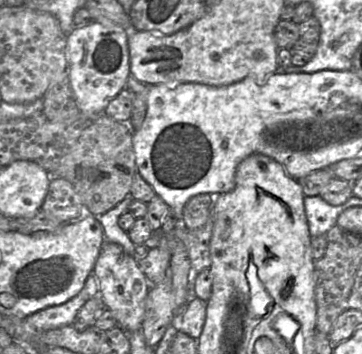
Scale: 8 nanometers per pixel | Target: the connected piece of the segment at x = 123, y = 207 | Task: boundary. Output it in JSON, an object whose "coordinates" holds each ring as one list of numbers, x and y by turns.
{"coordinates":[[128,194,115,207,97,216,106,241,120,245,124,251,131,256,134,255,135,244,129,238,128,233,119,227,118,219,121,214,127,211,128,205,132,200,134,199]]}

